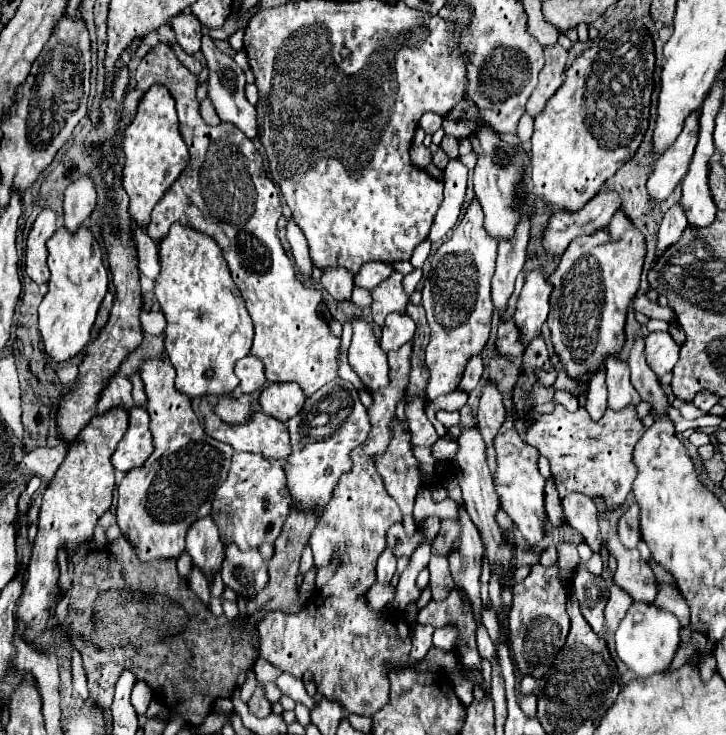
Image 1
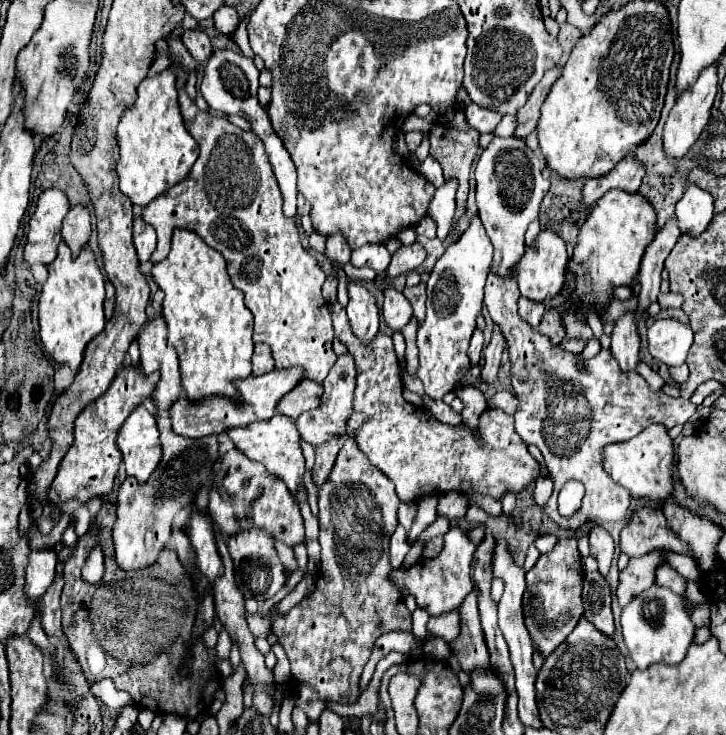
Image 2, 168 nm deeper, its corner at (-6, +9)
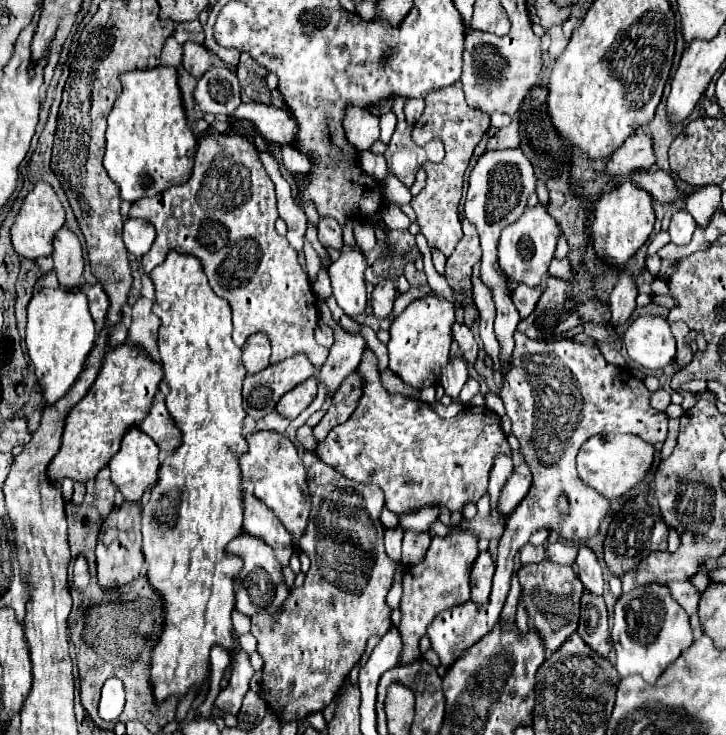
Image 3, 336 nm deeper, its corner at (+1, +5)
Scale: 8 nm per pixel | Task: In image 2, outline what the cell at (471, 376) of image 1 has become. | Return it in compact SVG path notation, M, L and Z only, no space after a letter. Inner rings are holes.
M475 330L473 338L471 338L471 346L469 346L469 358L471 358L473 366L477 366L481 362L481 348L483 348L483 332Z

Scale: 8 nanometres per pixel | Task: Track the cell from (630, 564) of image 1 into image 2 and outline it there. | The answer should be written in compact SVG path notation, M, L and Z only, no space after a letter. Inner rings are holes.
M661 564L657 568L655 582L659 586L663 586L663 588L669 588L675 594L683 594L685 592L685 580L683 580L683 576L677 570L673 570L669 564Z

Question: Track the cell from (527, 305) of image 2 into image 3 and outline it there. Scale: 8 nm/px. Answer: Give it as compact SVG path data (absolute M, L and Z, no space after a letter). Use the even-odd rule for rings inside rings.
M520 284L520 286L514 290L512 302L514 302L520 318L526 318L526 316L534 310L540 294L542 294L542 286L538 286L538 288L526 288L526 284Z

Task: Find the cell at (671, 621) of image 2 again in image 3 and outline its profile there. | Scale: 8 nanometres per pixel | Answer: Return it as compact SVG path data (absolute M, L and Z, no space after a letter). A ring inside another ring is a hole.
M646 584L638 586L628 594L622 594L614 606L614 624L612 638L616 650L616 670L618 674L642 676L648 684L654 684L656 678L672 664L682 650L692 642L692 628L684 608L670 596L670 588L664 584Z

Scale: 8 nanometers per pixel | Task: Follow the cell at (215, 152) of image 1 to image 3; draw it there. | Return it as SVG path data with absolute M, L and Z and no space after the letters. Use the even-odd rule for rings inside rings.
M210 128L204 134L204 138L200 138L198 142L196 162L194 162L190 180L182 186L168 188L166 192L160 192L154 198L142 198L132 202L130 216L148 220L156 228L156 242L152 244L150 252L142 256L142 268L146 274L154 270L158 264L162 264L170 250L176 250L180 254L192 254L202 262L210 288L220 298L230 302L232 324L234 324L232 340L238 348L244 346L250 334L264 332L270 336L270 342L272 342L270 364L278 364L280 360L286 360L302 352L310 358L310 362L316 368L322 368L328 356L328 348L318 346L314 340L314 330L318 324L316 298L308 282L308 276L298 262L296 250L288 244L284 236L278 236L274 228L274 222L278 218L274 184L260 162L260 154L254 142L250 142L246 136L240 136L240 134L226 136Z

